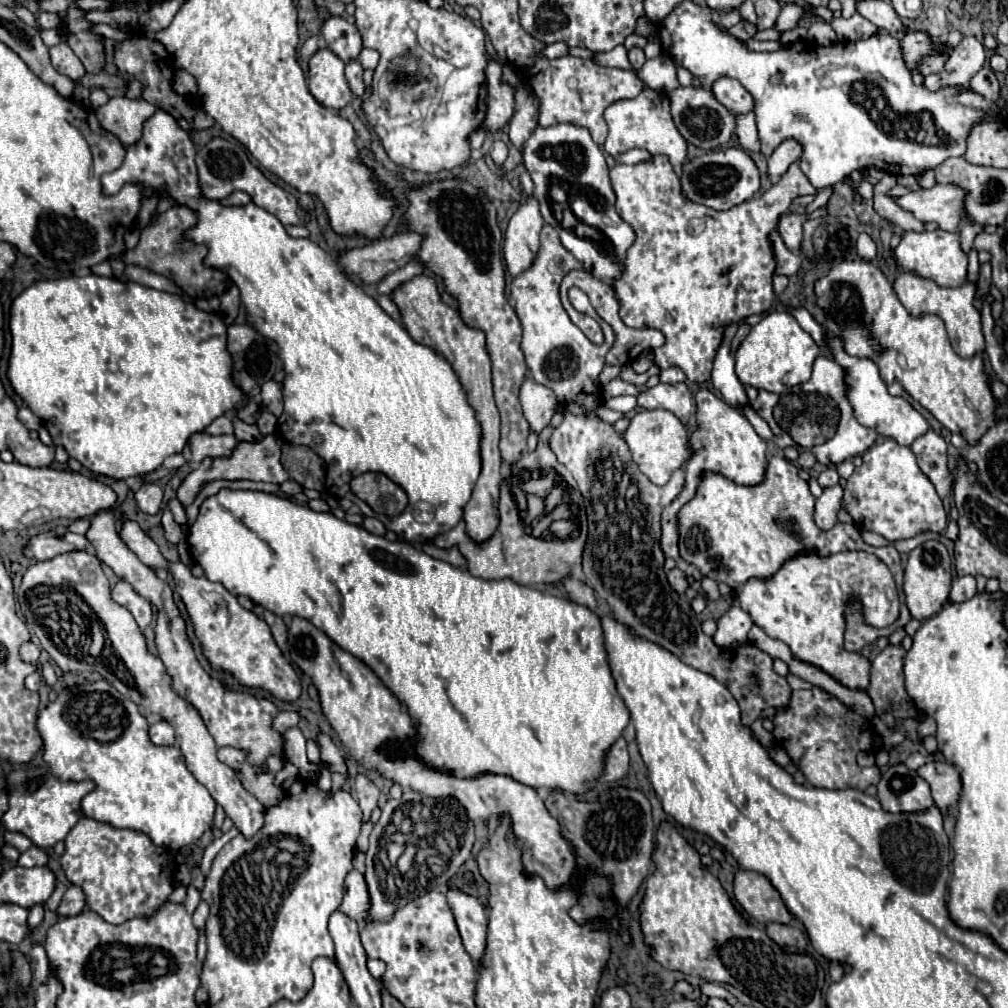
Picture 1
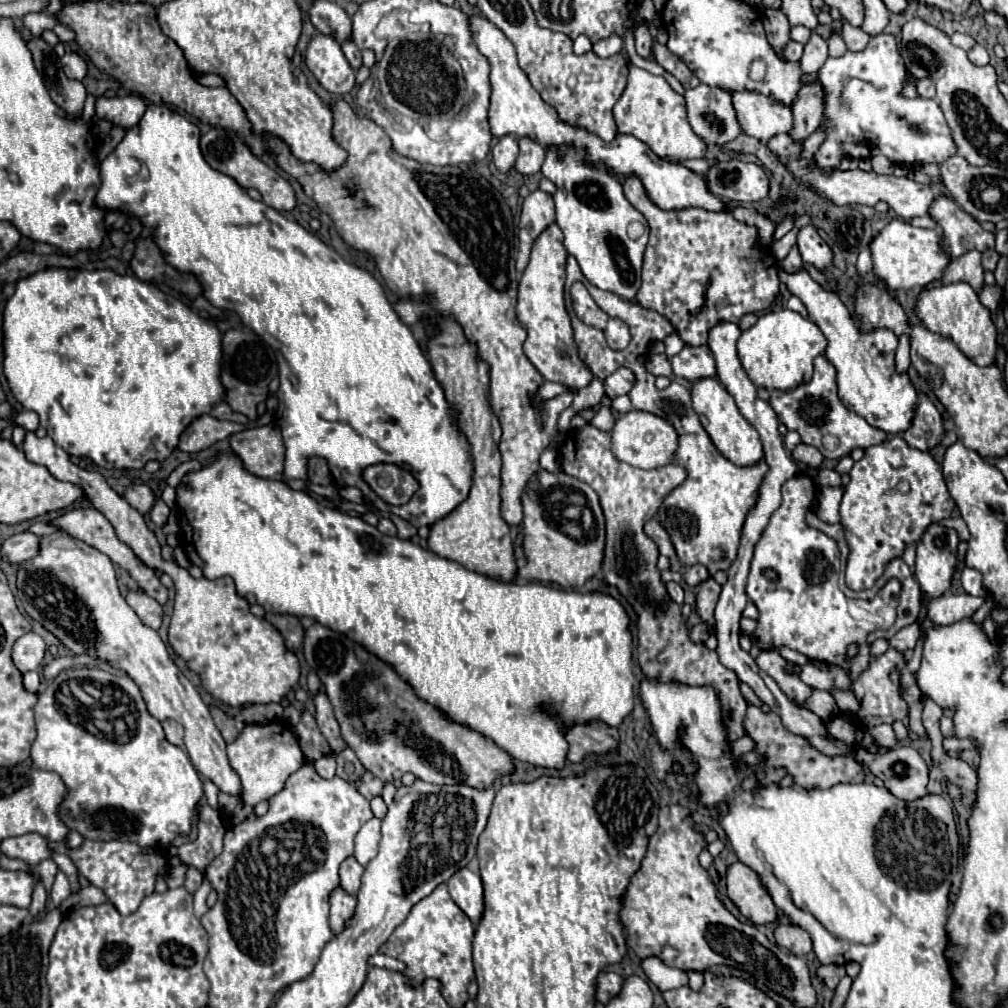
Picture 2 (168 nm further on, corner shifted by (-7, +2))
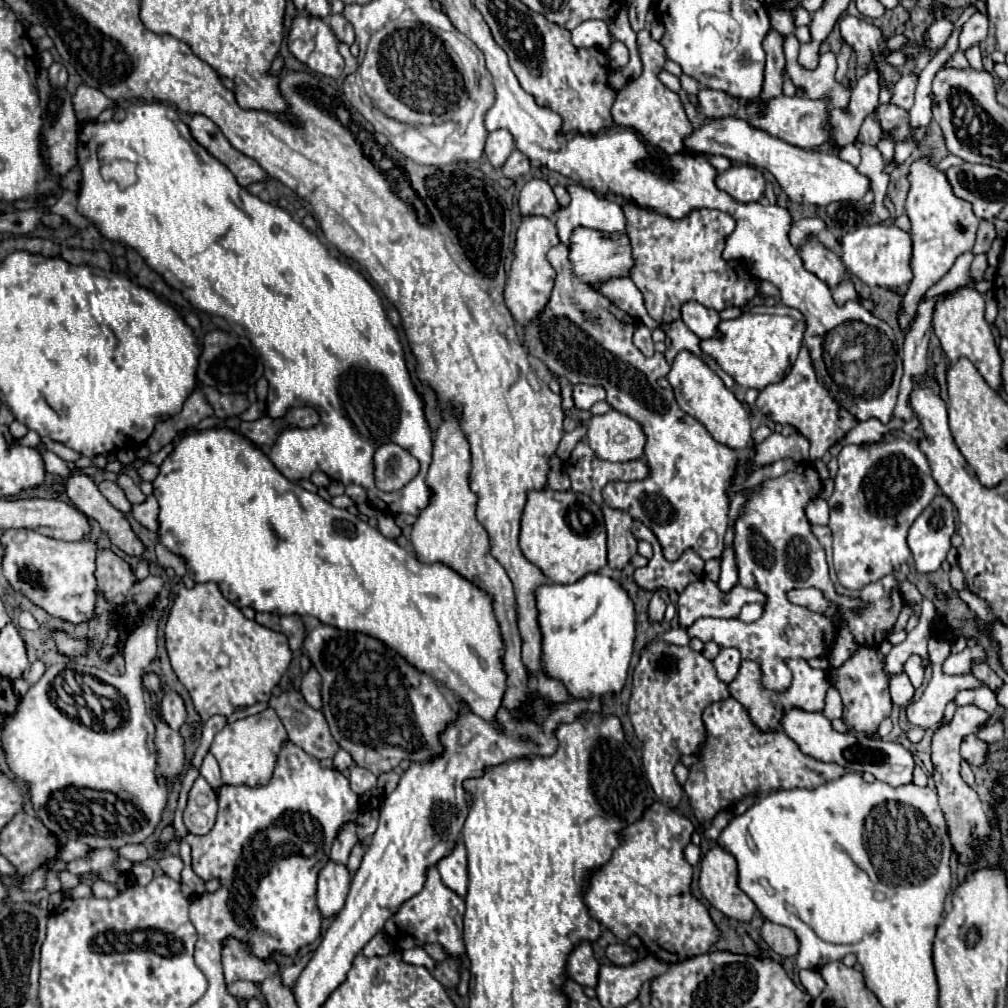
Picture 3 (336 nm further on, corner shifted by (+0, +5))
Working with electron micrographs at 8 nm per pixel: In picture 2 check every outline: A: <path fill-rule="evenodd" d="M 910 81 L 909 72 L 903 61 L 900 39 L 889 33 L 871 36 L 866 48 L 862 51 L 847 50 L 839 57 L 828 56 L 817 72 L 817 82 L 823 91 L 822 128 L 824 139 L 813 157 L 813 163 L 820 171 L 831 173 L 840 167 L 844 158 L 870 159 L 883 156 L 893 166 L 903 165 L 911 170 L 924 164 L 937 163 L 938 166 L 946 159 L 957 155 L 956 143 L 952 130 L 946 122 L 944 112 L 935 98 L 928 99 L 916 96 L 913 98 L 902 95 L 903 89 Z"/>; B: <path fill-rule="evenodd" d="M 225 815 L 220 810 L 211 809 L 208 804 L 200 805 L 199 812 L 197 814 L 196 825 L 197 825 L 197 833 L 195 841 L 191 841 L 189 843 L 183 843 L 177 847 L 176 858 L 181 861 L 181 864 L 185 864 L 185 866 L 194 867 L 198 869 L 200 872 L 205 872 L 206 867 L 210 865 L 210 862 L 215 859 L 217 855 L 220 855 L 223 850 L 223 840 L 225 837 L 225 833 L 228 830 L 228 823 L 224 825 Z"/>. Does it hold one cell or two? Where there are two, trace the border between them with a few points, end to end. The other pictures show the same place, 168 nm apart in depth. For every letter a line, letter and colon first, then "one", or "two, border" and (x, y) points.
A: one
B: one

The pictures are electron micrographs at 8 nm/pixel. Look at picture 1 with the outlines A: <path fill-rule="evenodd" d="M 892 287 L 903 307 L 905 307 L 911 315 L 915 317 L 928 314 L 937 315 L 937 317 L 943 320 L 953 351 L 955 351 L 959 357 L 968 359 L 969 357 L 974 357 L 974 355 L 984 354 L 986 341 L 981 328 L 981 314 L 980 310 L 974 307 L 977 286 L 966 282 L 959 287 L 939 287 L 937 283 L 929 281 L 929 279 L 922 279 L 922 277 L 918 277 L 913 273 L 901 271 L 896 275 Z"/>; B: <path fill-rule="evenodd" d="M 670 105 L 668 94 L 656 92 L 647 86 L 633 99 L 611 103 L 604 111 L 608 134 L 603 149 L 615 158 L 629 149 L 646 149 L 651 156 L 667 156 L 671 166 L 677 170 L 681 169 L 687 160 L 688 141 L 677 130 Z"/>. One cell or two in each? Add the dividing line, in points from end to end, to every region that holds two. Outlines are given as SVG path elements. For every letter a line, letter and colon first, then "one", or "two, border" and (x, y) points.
A: one
B: one

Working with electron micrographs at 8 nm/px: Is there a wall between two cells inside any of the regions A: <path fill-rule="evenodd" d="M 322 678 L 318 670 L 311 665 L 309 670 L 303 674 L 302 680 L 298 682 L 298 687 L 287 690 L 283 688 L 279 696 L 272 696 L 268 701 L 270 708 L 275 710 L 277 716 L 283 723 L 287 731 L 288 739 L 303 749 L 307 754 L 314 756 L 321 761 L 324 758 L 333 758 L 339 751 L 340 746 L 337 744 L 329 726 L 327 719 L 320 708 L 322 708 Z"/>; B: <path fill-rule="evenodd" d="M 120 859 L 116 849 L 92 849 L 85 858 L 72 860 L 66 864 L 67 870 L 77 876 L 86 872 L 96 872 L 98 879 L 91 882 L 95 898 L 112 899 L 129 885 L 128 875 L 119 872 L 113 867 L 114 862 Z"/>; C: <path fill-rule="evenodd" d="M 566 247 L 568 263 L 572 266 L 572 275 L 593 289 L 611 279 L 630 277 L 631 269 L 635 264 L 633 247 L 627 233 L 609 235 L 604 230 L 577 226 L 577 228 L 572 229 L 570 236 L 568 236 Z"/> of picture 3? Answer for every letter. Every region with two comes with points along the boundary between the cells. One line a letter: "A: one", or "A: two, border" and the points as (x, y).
A: two, border (298, 686), (302, 697), (310, 705), (319, 709)
B: two, border (98, 879), (102, 878), (112, 883), (120, 891)
C: one

